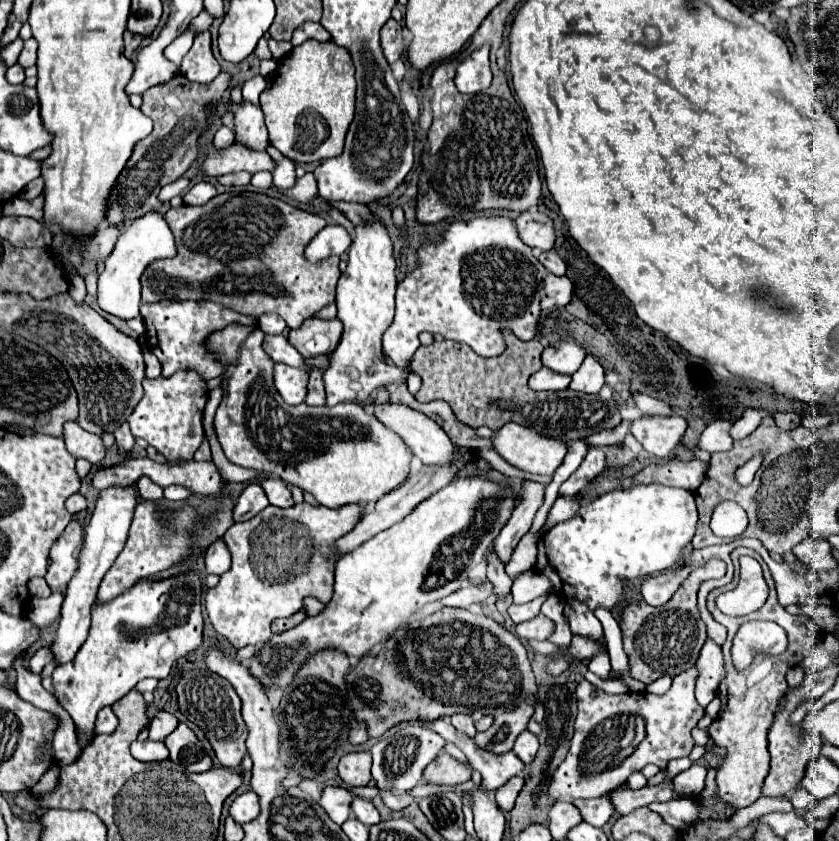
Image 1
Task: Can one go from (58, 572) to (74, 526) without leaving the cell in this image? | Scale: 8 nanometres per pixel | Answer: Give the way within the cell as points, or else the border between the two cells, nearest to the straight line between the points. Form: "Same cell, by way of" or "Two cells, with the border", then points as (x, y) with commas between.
Same cell, by way of (68, 549)

